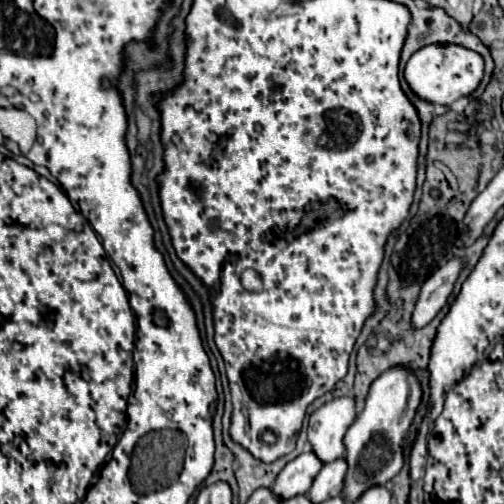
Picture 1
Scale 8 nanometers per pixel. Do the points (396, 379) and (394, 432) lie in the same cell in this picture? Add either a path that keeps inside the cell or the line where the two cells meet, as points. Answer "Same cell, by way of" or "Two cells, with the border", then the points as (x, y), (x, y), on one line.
Same cell, by way of (398, 406)

